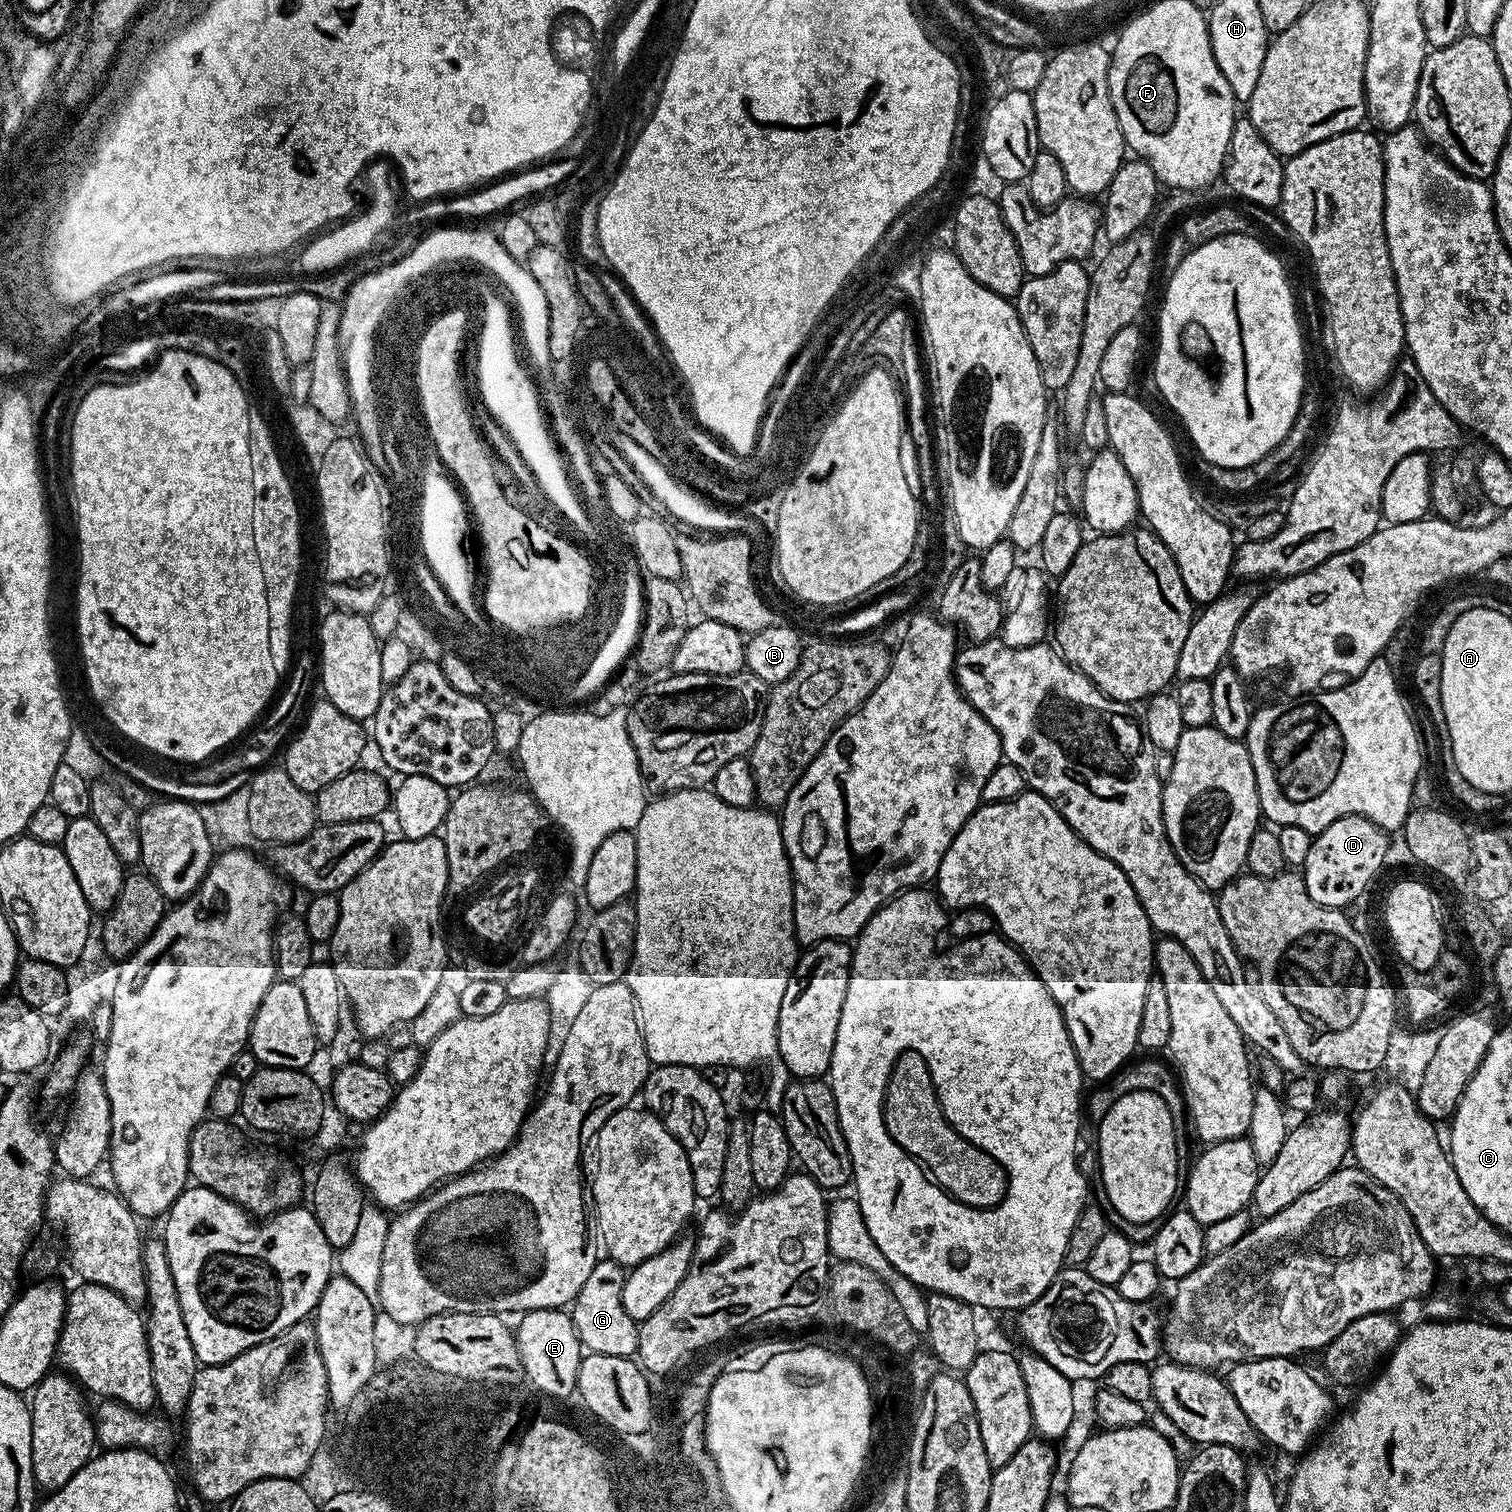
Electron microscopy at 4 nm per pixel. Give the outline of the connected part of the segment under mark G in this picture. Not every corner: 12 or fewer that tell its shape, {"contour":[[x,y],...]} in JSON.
{"contour":[[597,1259],[570,1305],[589,1353],[637,1355],[622,1306],[626,1272]]}

